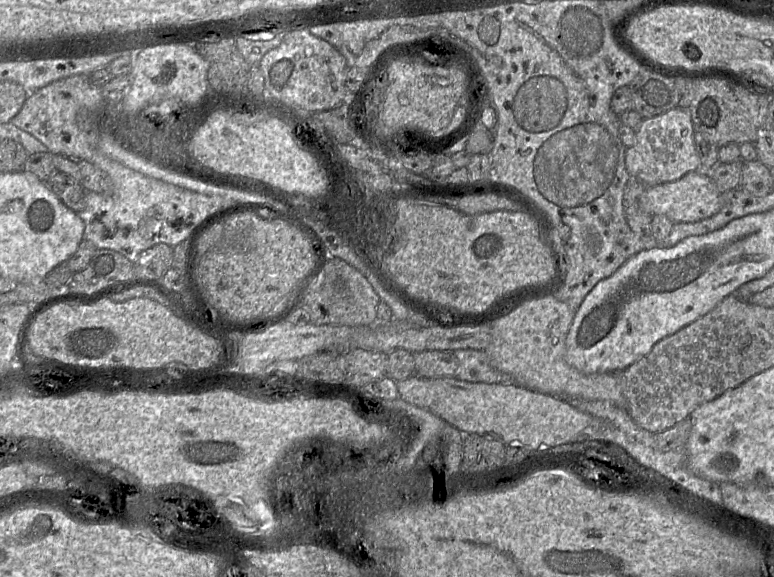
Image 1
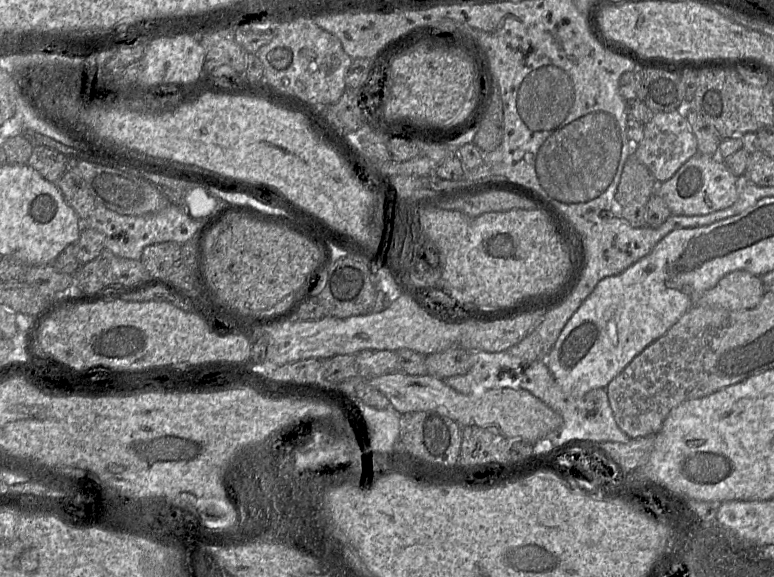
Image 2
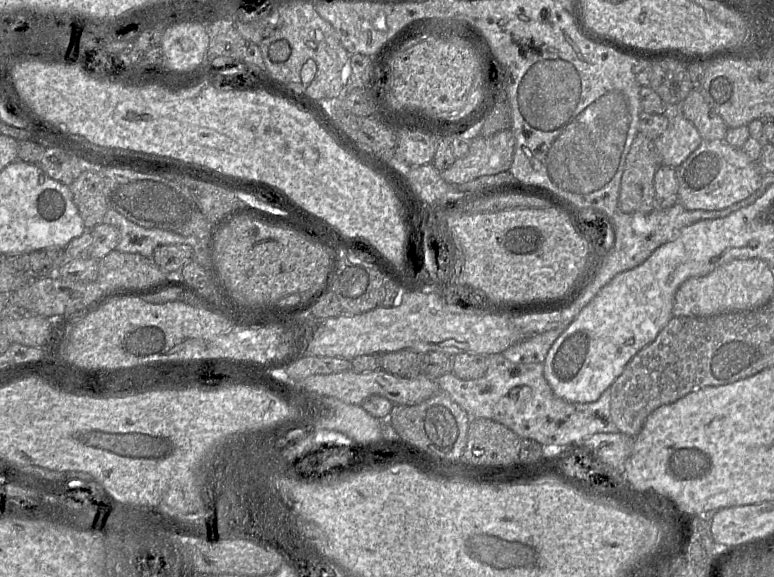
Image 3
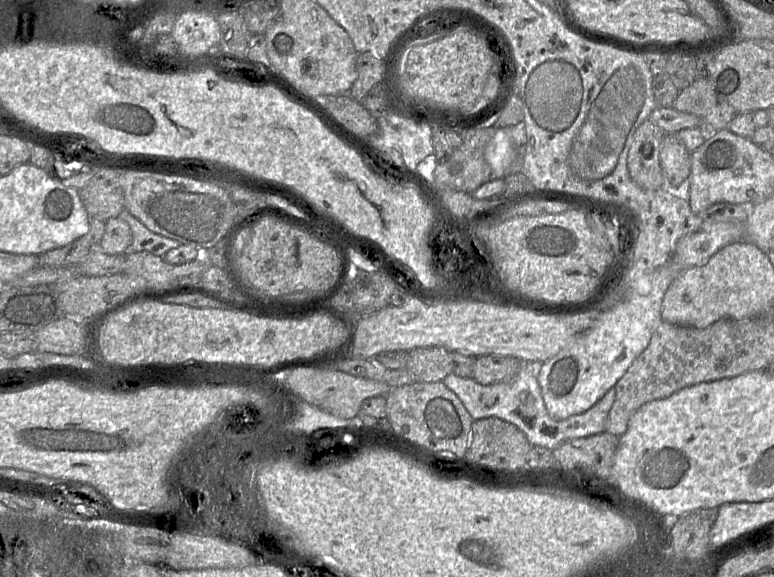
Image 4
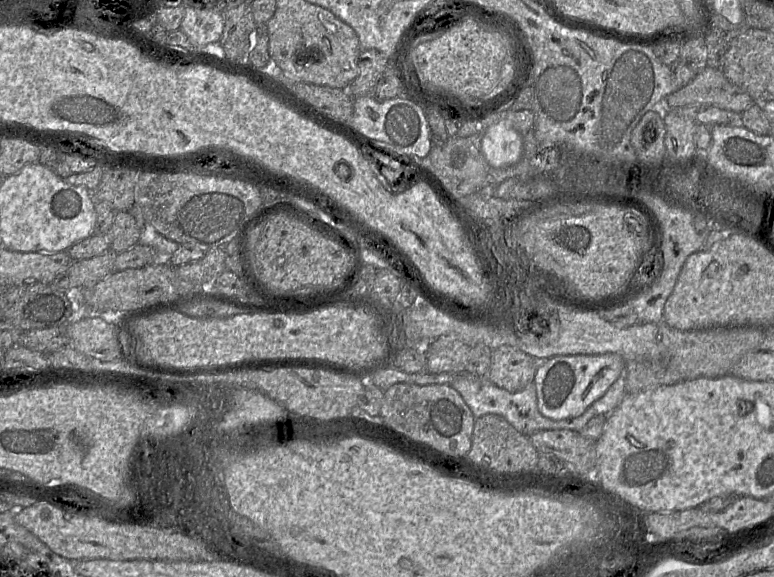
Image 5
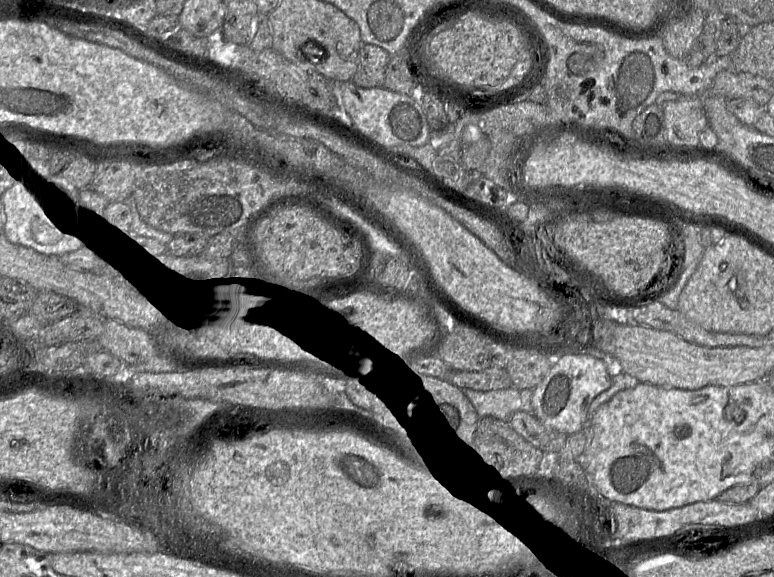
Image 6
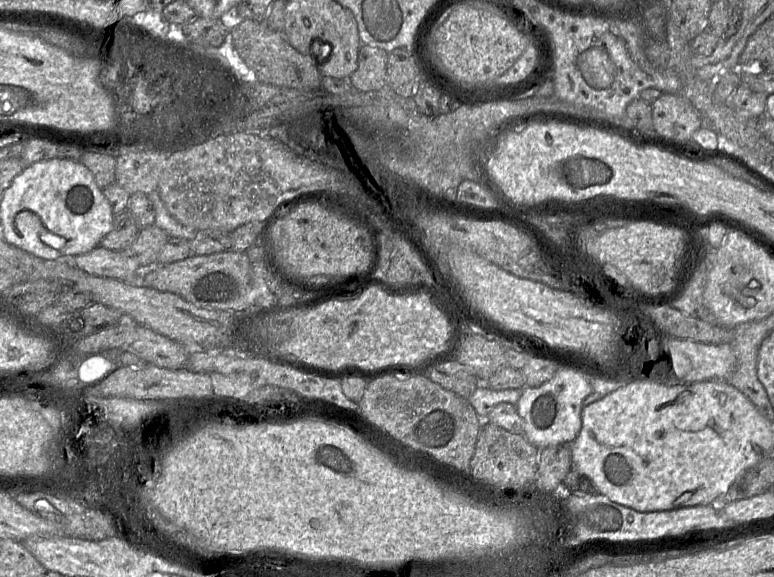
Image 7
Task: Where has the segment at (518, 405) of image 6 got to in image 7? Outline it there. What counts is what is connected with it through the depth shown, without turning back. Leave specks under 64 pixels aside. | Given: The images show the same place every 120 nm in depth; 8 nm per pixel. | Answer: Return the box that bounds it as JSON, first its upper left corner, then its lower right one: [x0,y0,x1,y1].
[467,387,522,429]

